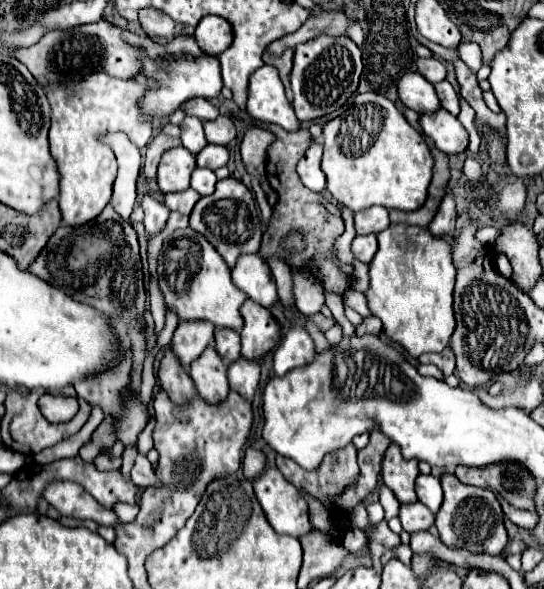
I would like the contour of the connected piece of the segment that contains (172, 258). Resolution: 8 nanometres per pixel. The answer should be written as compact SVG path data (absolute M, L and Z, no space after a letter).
M176 229L158 255L160 289L170 311L178 313L182 321L210 321L216 327L242 331L244 321L240 315L242 303L248 299L230 279L230 269L224 265L218 251L194 229Z

